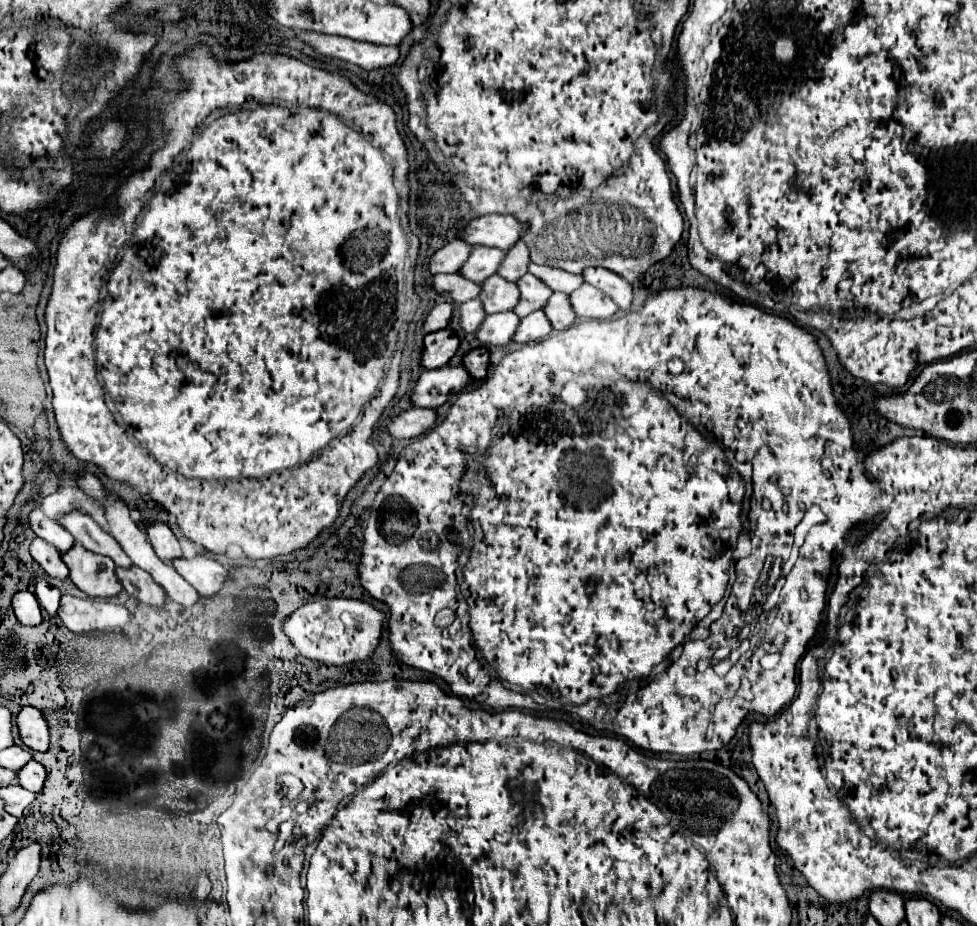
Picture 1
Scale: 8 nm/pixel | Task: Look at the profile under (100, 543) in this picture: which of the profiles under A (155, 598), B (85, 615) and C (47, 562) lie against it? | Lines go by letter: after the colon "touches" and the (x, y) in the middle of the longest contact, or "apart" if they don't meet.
A: touches (124, 567)
B: apart
C: apart

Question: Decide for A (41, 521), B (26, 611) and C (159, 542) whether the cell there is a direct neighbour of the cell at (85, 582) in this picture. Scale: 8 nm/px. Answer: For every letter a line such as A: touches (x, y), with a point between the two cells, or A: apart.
A: touches (69, 548)
B: apart
C: apart

